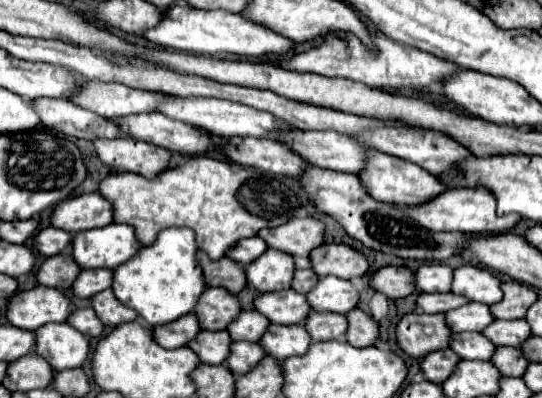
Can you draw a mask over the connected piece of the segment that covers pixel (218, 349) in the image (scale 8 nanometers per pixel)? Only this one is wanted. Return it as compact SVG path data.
M203 330L201 334L197 334L193 342L187 342L187 346L197 354L197 358L203 364L223 364L229 356L231 338L227 330L221 330L221 332Z

